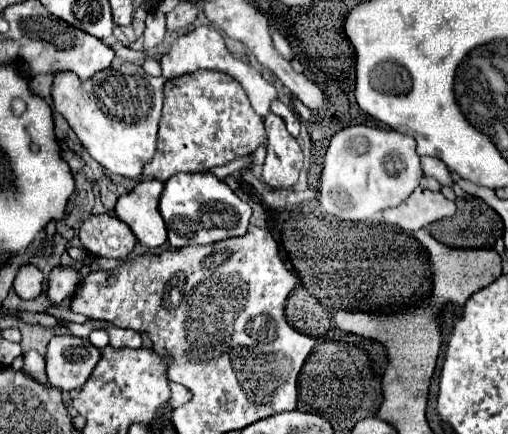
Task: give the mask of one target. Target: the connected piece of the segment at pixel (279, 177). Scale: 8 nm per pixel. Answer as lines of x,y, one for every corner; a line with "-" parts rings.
269,113
265,117
267,129
267,157
263,163
263,179
275,189
289,189
297,183
303,151
293,135
285,129
281,117

